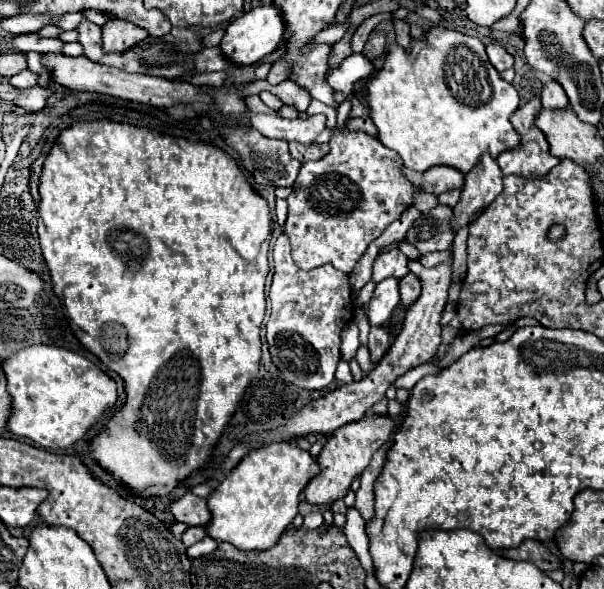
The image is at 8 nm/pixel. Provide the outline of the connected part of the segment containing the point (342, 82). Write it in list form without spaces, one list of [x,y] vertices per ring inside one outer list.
[[[364,54],[348,56],[340,68],[328,74],[328,84],[334,90],[334,102],[342,104],[348,96],[354,94],[354,84],[366,80],[374,72],[372,62]]]

